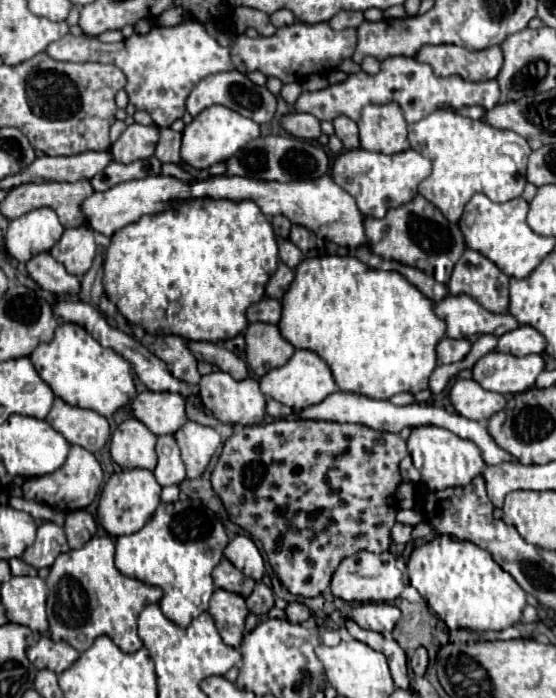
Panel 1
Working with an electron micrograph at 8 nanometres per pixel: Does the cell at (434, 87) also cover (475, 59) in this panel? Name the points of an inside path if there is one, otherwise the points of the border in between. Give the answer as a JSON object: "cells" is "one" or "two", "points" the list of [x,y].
{"cells":"two","points":[[421,63],[429,64],[433,68],[433,73],[438,78],[461,76],[465,81],[470,82],[487,82],[488,80],[494,80]]}

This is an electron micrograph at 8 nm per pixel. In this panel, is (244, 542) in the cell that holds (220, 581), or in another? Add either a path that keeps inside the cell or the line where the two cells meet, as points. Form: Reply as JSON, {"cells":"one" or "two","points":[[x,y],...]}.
{"cells":"two","points":[[223,557],[230,560],[240,572],[243,572],[256,582]]}

